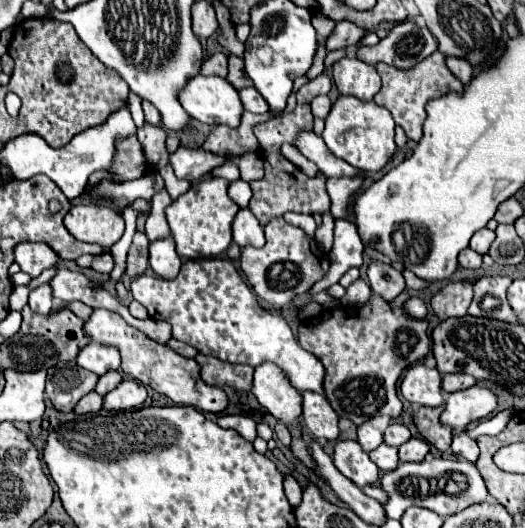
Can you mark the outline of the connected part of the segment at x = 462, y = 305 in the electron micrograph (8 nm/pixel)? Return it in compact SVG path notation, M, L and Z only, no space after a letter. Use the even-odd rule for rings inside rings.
M451 284L451 286L457 286L457 290L461 290L461 292L459 294L439 292L431 298L431 308L439 320L447 320L451 316L461 318L467 314L467 308L471 304L471 298L473 298L471 286L461 286L461 284Z

